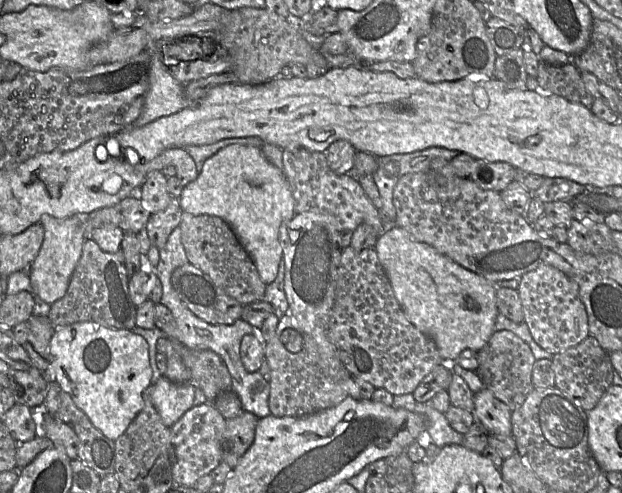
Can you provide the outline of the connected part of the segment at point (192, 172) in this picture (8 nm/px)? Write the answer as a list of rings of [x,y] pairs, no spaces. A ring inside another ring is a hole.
[[[168,148],[151,160],[147,165],[147,172],[161,170],[166,166],[174,166],[176,177],[184,187],[198,177],[198,170],[193,158],[184,148]]]

